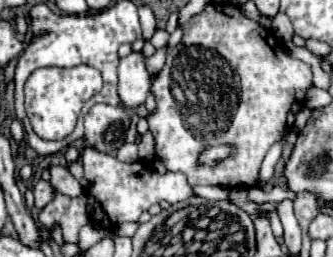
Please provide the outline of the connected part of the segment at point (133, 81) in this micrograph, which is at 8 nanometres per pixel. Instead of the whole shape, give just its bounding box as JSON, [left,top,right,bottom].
[119,51,151,109]

